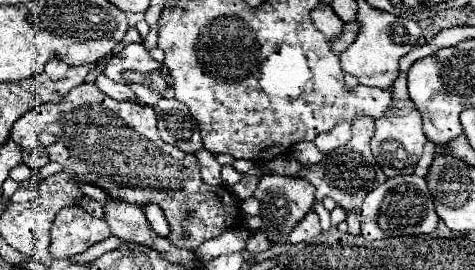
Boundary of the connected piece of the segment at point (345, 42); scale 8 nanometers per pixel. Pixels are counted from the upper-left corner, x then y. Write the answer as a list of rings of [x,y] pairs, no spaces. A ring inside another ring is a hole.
[[[359,22],[345,24],[345,26],[343,26],[341,36],[339,36],[337,40],[329,40],[329,42],[331,42],[331,48],[333,48],[337,54],[341,54],[341,52],[343,52],[343,50],[353,42],[353,40],[355,40],[357,32],[359,32]]]

